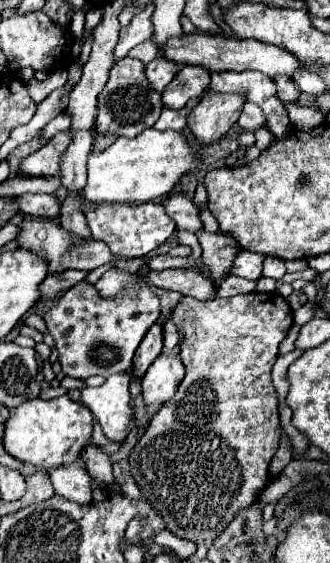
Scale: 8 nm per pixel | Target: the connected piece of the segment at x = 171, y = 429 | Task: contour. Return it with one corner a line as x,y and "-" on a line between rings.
247,293
247,295
235,295
235,297
227,297
227,299
211,299
211,301
197,301
191,297
185,297
183,303
177,305
177,309
171,313
173,323
183,331
183,341
179,343
179,355
181,361
185,365
185,379
183,383
179,383
177,393
173,395
173,399
169,399
169,403
165,403
155,417
151,419
147,431
141,435
141,439
137,441
137,445
133,447
131,455
129,455
129,465
131,465
131,475
135,479
135,483
139,485
143,497
153,505
153,509
163,517
167,529
171,533
175,533
181,539
189,539
195,543
205,543
209,545
211,541
217,539
217,535
233,521
235,513
243,507
249,507
259,493
263,491
263,487
267,485
267,467
279,447
279,439
281,439
281,427
279,427
279,413
277,413
277,393
275,387
271,383
271,367
277,359
279,353
279,343
287,337
289,327
293,325
293,311
291,305
285,297
281,297
279,293

